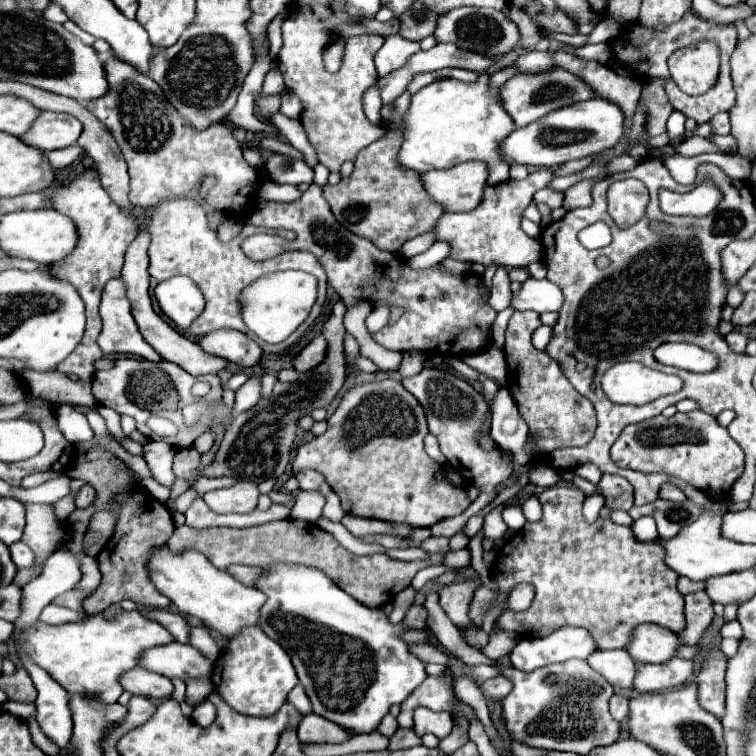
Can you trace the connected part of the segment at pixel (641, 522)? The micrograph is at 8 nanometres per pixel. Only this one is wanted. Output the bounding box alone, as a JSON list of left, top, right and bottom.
[632,517,658,543]

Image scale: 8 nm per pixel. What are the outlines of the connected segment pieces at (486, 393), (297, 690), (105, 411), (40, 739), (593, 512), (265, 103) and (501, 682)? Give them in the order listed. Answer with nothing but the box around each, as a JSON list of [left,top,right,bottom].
[[482,379,498,407],[288,685,312,715],[98,406,127,442],[28,715,60,755],[584,491,604,521],[259,95,281,119],[480,675,512,703]]

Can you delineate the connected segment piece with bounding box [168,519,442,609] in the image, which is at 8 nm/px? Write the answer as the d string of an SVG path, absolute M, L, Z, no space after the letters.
M282 519L272 521L256 527L208 527L208 529L194 529L188 525L178 527L172 537L168 539L168 547L172 551L184 551L184 549L196 549L204 553L214 567L226 569L232 563L242 565L264 565L272 561L290 561L300 565L310 565L332 577L340 589L350 593L356 601L362 605L368 605L372 609L384 607L386 603L392 603L394 597L410 587L410 581L414 575L428 565L438 565L442 561L442 555L430 555L428 561L396 561L388 555L368 555L360 557L350 551L346 551L330 533L320 529L316 523L308 521L296 521L296 519Z

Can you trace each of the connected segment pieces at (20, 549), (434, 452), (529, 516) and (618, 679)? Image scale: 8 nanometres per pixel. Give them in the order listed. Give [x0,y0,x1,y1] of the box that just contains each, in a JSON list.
[[10,541,34,569],[426,433,446,463],[522,495,542,521],[586,649,636,687]]

